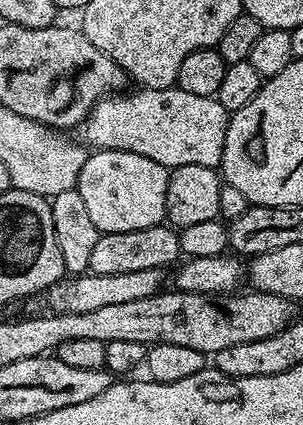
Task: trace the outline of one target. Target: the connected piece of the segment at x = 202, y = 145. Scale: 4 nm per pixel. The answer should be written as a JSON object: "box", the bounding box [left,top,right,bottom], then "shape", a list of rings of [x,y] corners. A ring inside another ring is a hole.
{"box":[82,86,230,170],"shape":[[[175,86],[136,91],[140,92],[125,91],[97,100],[82,124],[85,145],[142,154],[169,170],[178,166],[219,169],[230,113],[218,101],[202,94],[186,94]]]}

